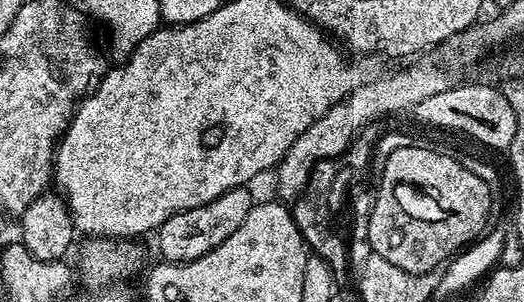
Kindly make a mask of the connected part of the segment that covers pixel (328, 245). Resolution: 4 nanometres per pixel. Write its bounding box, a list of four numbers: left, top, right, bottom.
[291,128,378,284]

